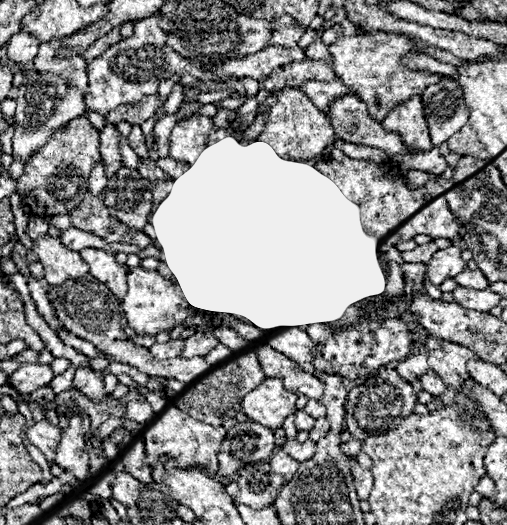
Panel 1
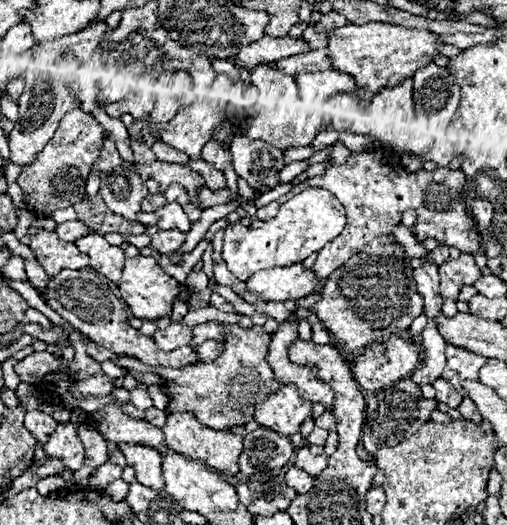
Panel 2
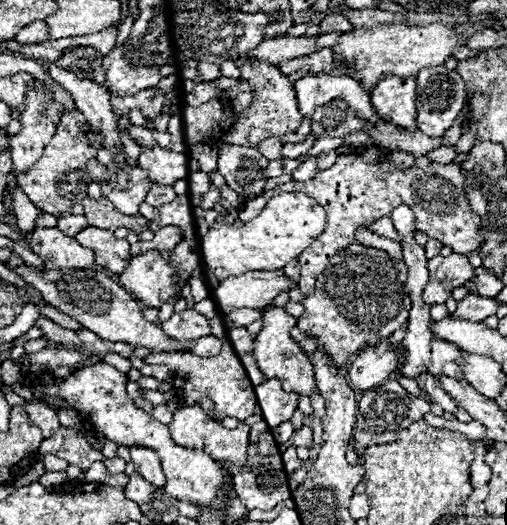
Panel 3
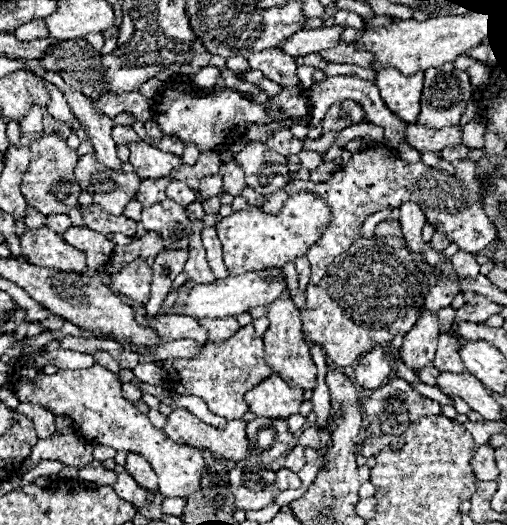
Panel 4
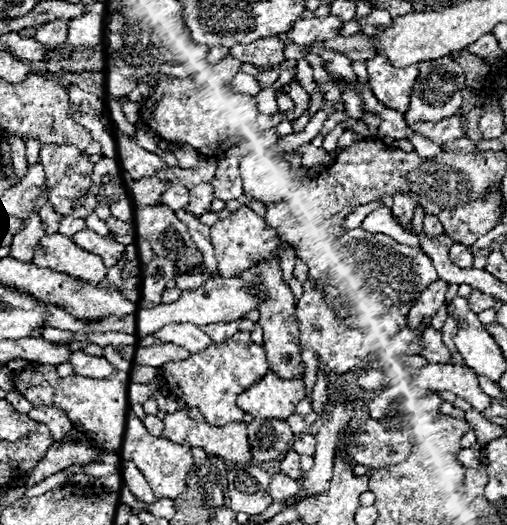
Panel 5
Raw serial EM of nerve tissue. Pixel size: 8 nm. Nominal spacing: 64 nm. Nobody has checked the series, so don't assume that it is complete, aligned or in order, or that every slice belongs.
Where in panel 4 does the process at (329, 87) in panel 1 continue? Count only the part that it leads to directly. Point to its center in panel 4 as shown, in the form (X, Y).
(333, 89)

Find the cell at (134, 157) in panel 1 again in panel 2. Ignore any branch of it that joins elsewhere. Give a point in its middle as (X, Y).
(115, 127)

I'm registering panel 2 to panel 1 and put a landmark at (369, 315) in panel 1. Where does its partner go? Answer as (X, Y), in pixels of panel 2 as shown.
(386, 329)

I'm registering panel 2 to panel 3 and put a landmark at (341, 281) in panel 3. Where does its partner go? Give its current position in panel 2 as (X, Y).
(352, 281)

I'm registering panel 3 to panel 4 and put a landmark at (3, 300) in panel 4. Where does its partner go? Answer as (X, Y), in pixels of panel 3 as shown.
(9, 298)

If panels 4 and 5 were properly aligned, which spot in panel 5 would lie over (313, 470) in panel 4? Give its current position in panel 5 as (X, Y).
(311, 476)

